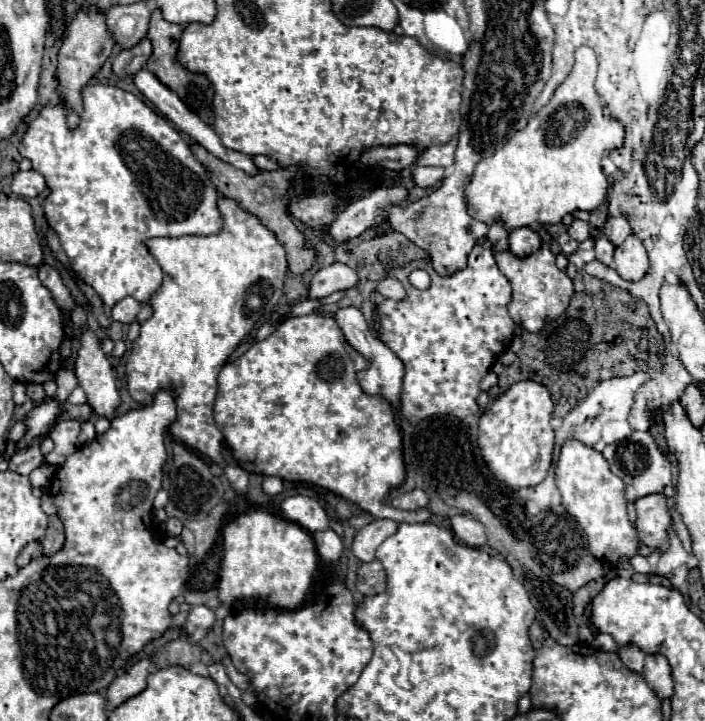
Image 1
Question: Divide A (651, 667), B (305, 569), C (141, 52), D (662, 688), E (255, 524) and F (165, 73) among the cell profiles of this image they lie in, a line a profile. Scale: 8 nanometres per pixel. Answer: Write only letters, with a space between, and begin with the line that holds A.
A D
B E
C
F

